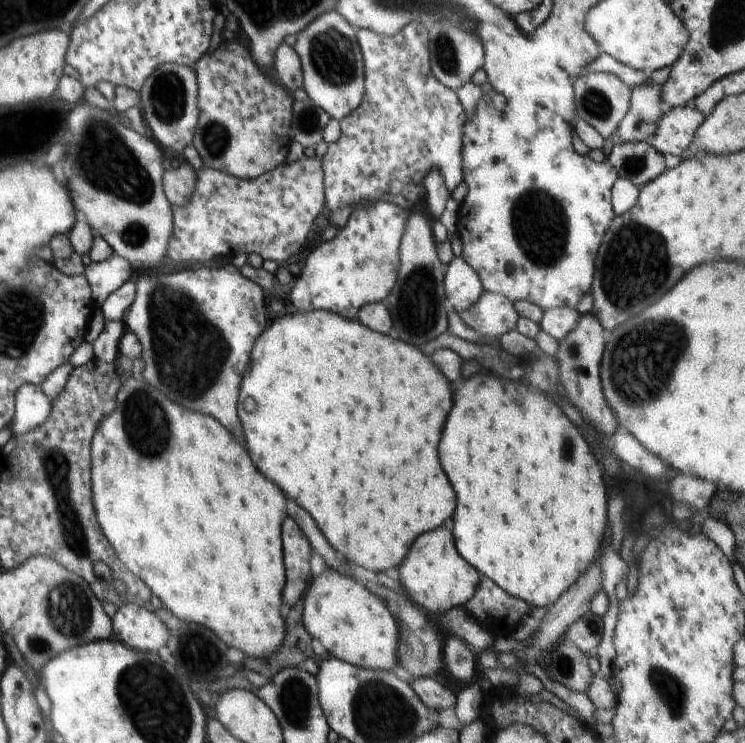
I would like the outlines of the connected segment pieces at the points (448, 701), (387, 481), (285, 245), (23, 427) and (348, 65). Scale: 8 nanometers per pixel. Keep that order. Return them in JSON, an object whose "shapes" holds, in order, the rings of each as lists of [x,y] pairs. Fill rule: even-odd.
{"shapes":[[[[418,678],[418,680],[414,680],[409,685],[412,687],[414,694],[418,696],[418,700],[426,708],[437,710],[438,714],[456,706],[457,696],[434,678]]],[[[324,310],[282,316],[274,324],[270,324],[262,336],[258,336],[252,348],[250,364],[244,371],[244,380],[242,380],[237,402],[238,416],[246,432],[246,446],[248,446],[250,458],[254,460],[254,464],[258,464],[258,470],[268,480],[278,484],[284,490],[284,494],[294,498],[314,518],[316,526],[322,530],[326,540],[338,552],[342,552],[352,564],[358,564],[362,568],[368,568],[377,573],[390,573],[392,568],[400,566],[400,562],[410,552],[410,546],[416,540],[416,536],[420,536],[422,532],[434,530],[436,526],[442,526],[442,520],[446,520],[452,514],[452,510],[456,510],[454,488],[450,486],[450,480],[446,478],[442,464],[438,460],[438,442],[442,438],[442,426],[446,422],[450,406],[452,406],[452,388],[446,376],[418,348],[402,340],[390,338],[386,334],[378,334],[360,322],[352,322],[334,312],[324,312]],[[402,382],[404,386],[412,384],[414,388],[412,388],[412,396],[410,394],[402,396],[404,404],[398,404],[398,390]]],[[[303,154],[299,159],[282,162],[270,172],[264,172],[252,180],[234,178],[226,172],[201,168],[196,171],[194,192],[186,206],[172,206],[174,230],[168,242],[167,256],[174,262],[210,262],[212,258],[230,258],[230,254],[260,254],[264,260],[286,264],[290,256],[296,254],[310,234],[312,222],[324,208],[324,187],[322,160],[318,154],[308,157]],[[270,206],[286,206],[270,216]]],[[[25,383],[15,395],[15,416],[11,423],[14,435],[20,437],[34,431],[47,422],[52,411],[52,404],[41,386]]],[[[331,11],[316,17],[315,20],[297,34],[293,50],[298,54],[303,71],[303,89],[301,95],[313,101],[332,119],[341,120],[351,114],[360,104],[365,92],[365,65],[357,42],[357,28],[352,27],[337,12]]]]}

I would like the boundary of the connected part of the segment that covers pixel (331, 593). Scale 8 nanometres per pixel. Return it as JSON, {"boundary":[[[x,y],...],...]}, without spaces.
{"boundary":[[[326,568],[305,590],[303,623],[324,646],[327,656],[364,669],[390,670],[398,664],[400,626],[386,602],[350,576]]]}

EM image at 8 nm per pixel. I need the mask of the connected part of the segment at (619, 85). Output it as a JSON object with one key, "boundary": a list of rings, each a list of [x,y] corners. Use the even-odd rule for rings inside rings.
{"boundary":[[[584,73],[574,78],[574,95],[577,116],[584,122],[588,122],[602,138],[608,138],[614,134],[620,121],[626,117],[631,106],[631,93],[633,92],[616,74]]]}

